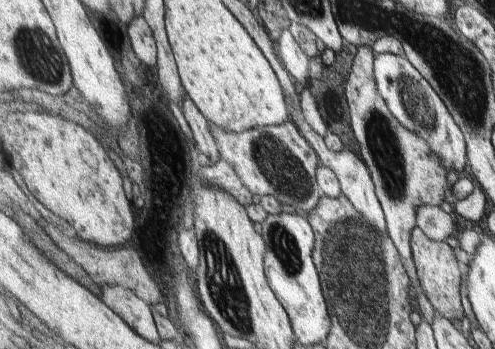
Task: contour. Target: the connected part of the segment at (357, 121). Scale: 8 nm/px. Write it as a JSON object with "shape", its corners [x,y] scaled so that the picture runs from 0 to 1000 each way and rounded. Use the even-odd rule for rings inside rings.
{"shape":[[[749,132],[721,135],[715,181],[703,206],[697,258],[709,341],[707,364],[725,410],[733,461],[741,470],[762,564],[780,613],[784,670],[806,716],[818,774],[834,808],[851,903],[875,931],[883,891],[857,837],[848,834],[853,822],[832,728],[832,673],[834,653],[842,650],[838,607],[863,585],[891,590],[887,579],[895,573],[895,516],[899,516],[899,533],[907,533],[907,516],[903,516],[907,487],[891,470],[887,447],[875,436],[867,407],[846,384],[830,378],[826,367],[818,367],[786,315],[778,281],[762,258],[758,206],[754,206],[756,160],[758,149]]]}

